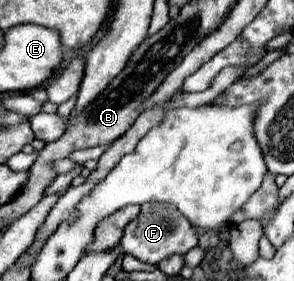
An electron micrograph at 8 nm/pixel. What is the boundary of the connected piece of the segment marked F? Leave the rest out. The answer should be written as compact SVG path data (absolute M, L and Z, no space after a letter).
M156 202L142 206L140 216L124 228L124 236L120 240L120 248L126 254L132 254L134 258L148 264L158 264L160 260L172 254L186 254L196 244L198 244L198 236L194 226L188 222L188 218L184 218L174 206L156 204Z

